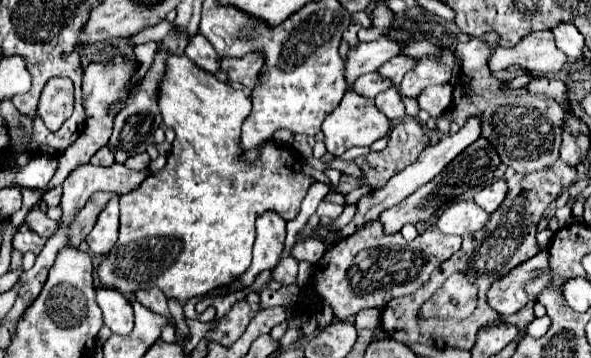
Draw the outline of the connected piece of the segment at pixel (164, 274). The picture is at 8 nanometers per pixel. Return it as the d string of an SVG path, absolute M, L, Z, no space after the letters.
M173 56L173 60L167 60L167 74L163 78L159 96L161 96L159 108L161 108L161 114L163 114L163 122L167 126L171 126L177 136L175 136L173 148L171 148L171 152L167 156L167 166L163 170L151 174L149 180L145 180L145 184L141 184L141 188L137 192L131 192L129 196L121 196L121 230L119 230L119 240L113 246L113 250L109 252L109 256L103 258L103 262L99 266L99 278L101 278L101 284L103 286L117 288L127 300L133 300L135 290L139 290L139 288L159 286L159 290L167 298L177 298L181 304L185 304L189 298L201 296L201 294L207 294L207 292L213 292L213 290L217 290L221 286L227 286L237 276L241 276L241 272L245 272L249 268L249 264L251 264L251 250L253 250L253 240L255 240L255 218L259 214L267 212L267 210L273 210L283 220L293 220L299 214L299 210L301 210L301 200L305 198L309 186L315 180L303 172L303 164L305 162L303 162L301 154L295 148L291 148L291 146L277 146L273 140L267 140L267 142L263 142L257 148L259 150L259 156L257 156L255 162L241 160L239 156L245 150L239 144L239 134L241 134L241 124L251 114L251 98L243 90L233 90L225 82L219 82L215 76L209 76L207 72L201 72L193 62L189 62L187 56Z

